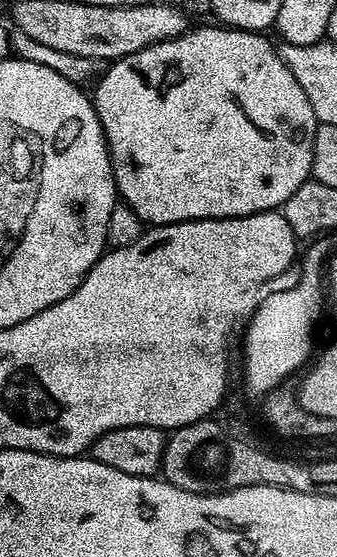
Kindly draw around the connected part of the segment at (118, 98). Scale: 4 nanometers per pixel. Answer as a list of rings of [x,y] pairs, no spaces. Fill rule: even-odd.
[[[230,26],[215,27],[219,28],[192,27],[182,36],[175,36],[172,40],[162,40],[161,43],[151,44],[137,54],[123,56],[120,60],[114,61],[108,67],[111,69],[104,76],[102,73],[94,85],[96,86],[95,92],[93,91],[95,113],[107,139],[107,149],[111,155],[118,195],[122,203],[128,204],[144,225],[180,224],[186,220],[229,220],[232,216],[252,216],[258,212],[273,212],[282,209],[283,203],[310,177],[317,121],[309,98],[305,98],[305,90],[301,90],[297,78],[293,78],[280,49],[274,48],[266,40],[266,35],[244,32],[242,28]]]

